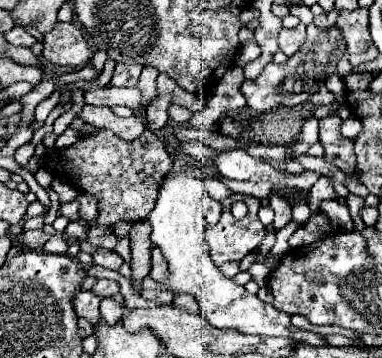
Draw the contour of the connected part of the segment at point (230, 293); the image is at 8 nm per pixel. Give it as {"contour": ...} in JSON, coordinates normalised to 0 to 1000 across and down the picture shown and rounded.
{"contour":[[[516,461],[531,478],[531,494],[500,489],[490,478],[463,478],[442,489],[416,534],[406,584],[390,601],[395,673],[424,701],[442,735],[442,785],[432,796],[406,791],[401,779],[374,779],[369,807],[442,807],[469,818],[500,818],[516,830],[531,858],[547,902],[568,919],[610,919],[641,936],[688,936],[688,941],[757,941],[788,953],[793,925],[757,902],[757,880],[736,874],[715,852],[688,846],[673,824],[647,818],[641,802],[620,796],[610,779],[594,779],[552,735],[537,651],[579,606],[579,567],[552,556],[537,528],[537,494],[547,489],[547,461]]]}

